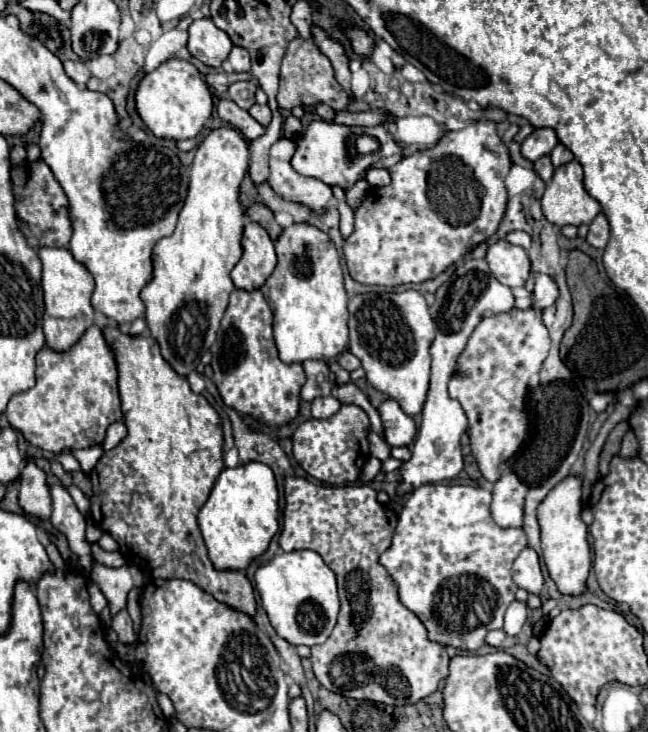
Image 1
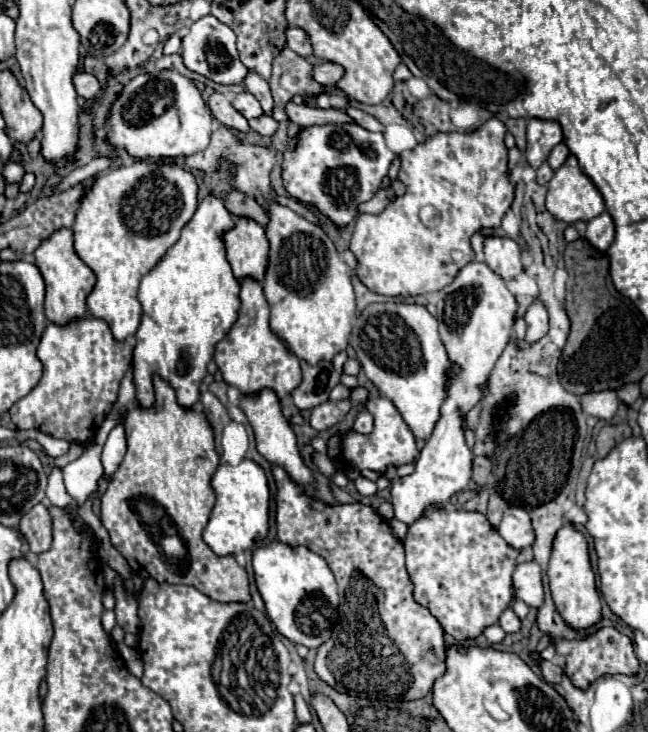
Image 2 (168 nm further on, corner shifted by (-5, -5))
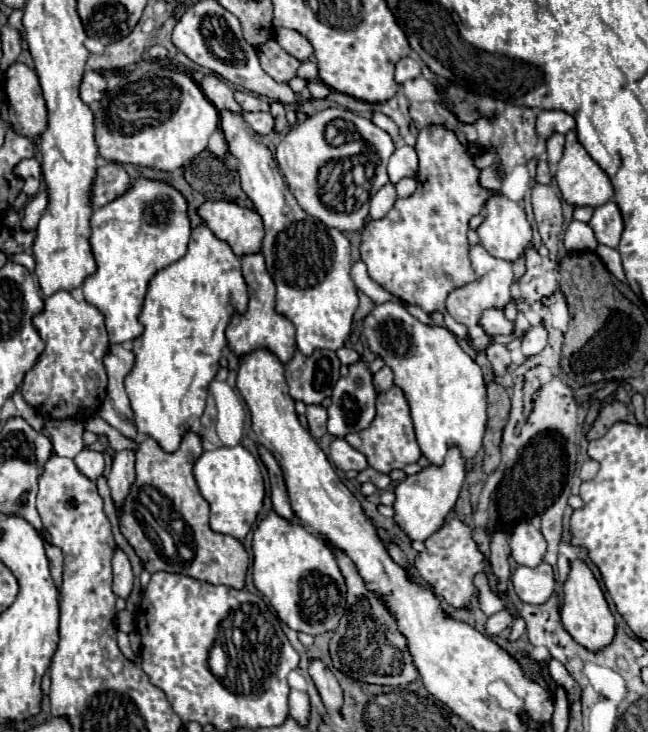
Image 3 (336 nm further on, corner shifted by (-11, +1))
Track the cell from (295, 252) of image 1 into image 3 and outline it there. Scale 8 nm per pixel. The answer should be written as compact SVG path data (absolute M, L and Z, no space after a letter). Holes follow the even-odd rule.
M220 111L220 127L228 141L228 151L240 161L240 179L244 193L252 199L258 215L264 221L266 237L262 241L262 255L266 269L276 285L276 313L290 319L296 327L296 347L304 355L312 355L316 349L338 351L350 335L352 317L358 309L358 291L350 277L350 241L338 229L326 227L320 219L308 215L286 187L286 181L272 157L270 149L258 143L246 129L240 127L242 115Z

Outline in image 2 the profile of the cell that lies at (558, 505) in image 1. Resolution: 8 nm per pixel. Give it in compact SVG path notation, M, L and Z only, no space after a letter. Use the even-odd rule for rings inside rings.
M572 525L558 531L554 539L552 559L548 567L548 579L550 579L550 593L558 607L558 613L562 615L564 623L574 629L582 631L592 625L596 625L602 619L602 605L600 595L596 591L594 573L588 559L588 543L580 531L576 531Z

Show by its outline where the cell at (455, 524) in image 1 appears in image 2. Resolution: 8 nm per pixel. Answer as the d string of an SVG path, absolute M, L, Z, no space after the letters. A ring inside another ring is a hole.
M430 509L422 519L410 525L404 549L406 569L414 583L414 599L430 609L430 613L440 621L442 629L450 633L456 641L474 639L484 631L484 627L496 623L502 611L510 605L512 573L520 551L506 545L498 531L488 523L486 515L460 509Z

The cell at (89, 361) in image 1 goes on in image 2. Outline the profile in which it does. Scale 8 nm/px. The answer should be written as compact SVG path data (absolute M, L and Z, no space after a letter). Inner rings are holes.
M86 315L66 325L50 323L38 345L38 359L44 365L44 375L26 397L10 407L12 423L18 429L38 429L56 439L90 443L104 415L114 407L120 381L130 369L130 343L116 341L106 321Z

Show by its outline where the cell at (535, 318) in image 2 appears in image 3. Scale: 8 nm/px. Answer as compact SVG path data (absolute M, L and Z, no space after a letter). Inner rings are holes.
M538 323L522 337L522 353L526 357L536 355L546 347L546 341L548 341L548 331L546 331L544 323Z

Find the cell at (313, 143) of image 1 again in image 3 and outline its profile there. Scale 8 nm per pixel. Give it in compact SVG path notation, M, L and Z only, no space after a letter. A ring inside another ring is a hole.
M336 107L336 109L326 109L320 111L308 119L304 119L302 123L298 123L294 129L290 129L286 133L286 137L282 139L282 143L276 149L276 159L278 159L278 167L282 171L282 175L288 181L288 189L292 191L292 195L296 197L296 201L300 203L300 207L312 215L318 217L320 221L324 221L324 225L328 227L336 227L344 233L350 231L360 231L366 225L366 219L369 216L369 201L352 213L346 211L332 211L328 209L320 199L318 199L318 185L322 185L320 181L320 169L330 163L336 161L336 177L340 177L340 159L352 157L352 155L360 155L366 153L368 149L374 149L374 153L378 153L378 165L374 169L374 177L372 177L372 189L370 192L377 192L384 183L388 183L388 173L386 173L386 165L390 155L394 153L394 141L392 137L382 131L380 127L376 127L370 119L364 119L348 109ZM326 127L334 127L336 133L328 135Z

